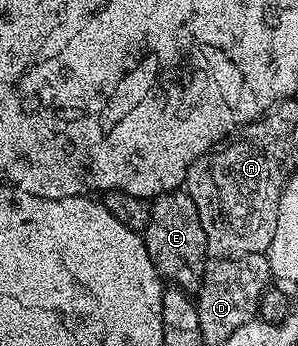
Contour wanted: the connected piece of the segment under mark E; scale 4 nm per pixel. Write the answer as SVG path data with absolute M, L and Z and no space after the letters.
M186 190L167 192L155 197L150 207L150 222L142 235L156 271L169 285L178 287L183 292L199 292L210 253L206 242L206 230L202 230L202 218L198 218L198 206L194 206L194 198L190 198Z

